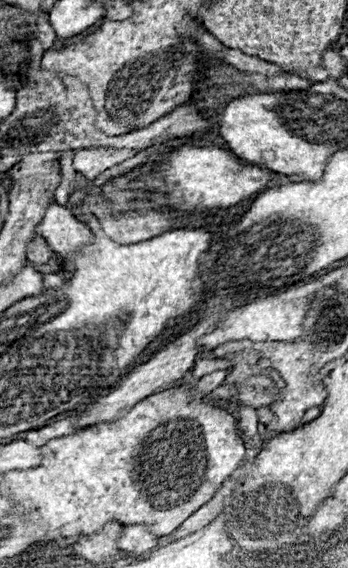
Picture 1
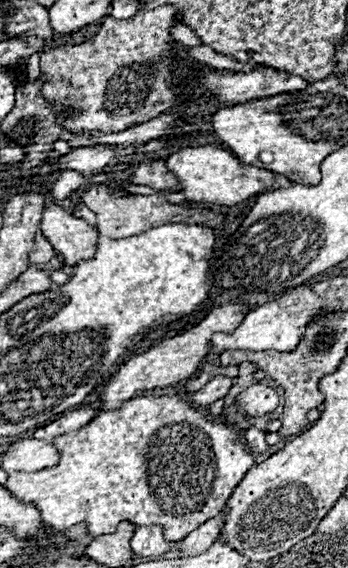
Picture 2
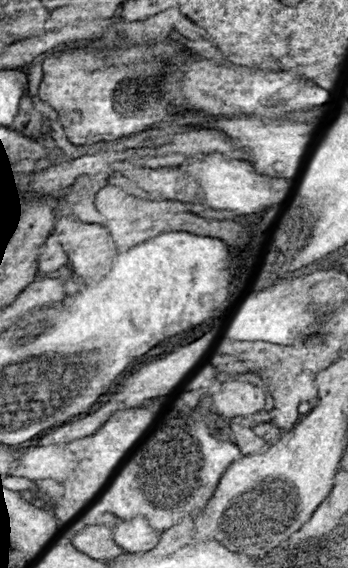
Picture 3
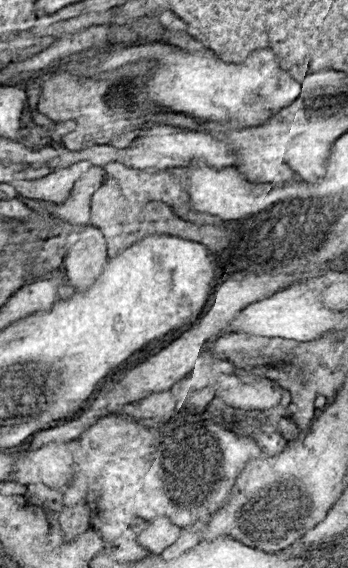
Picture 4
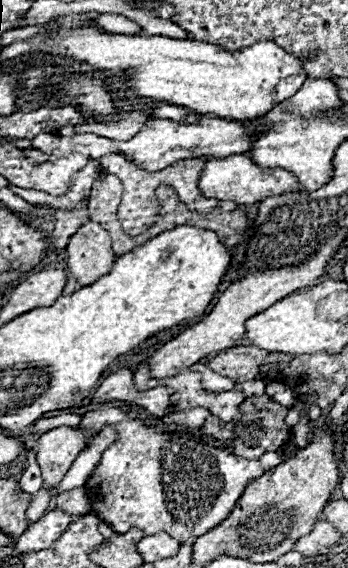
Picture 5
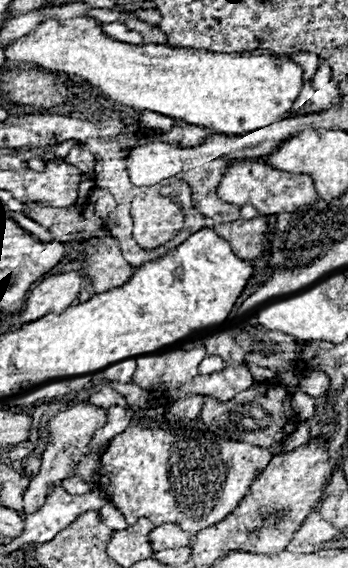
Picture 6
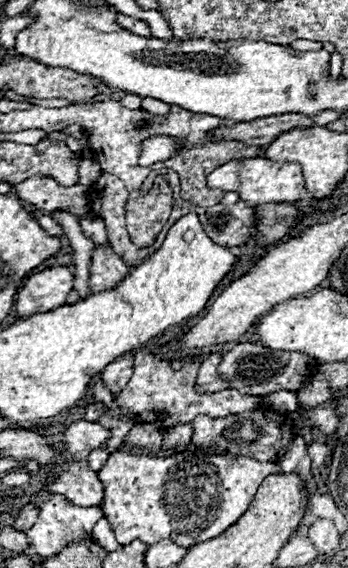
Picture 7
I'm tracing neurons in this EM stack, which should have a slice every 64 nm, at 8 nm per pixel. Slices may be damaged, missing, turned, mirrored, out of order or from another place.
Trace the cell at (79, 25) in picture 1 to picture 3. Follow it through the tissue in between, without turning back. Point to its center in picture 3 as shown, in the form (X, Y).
(96, 4)

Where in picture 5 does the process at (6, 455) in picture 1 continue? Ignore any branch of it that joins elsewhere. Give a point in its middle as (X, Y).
(55, 451)

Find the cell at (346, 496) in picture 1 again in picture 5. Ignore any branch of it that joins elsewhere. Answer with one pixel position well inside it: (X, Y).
(340, 513)

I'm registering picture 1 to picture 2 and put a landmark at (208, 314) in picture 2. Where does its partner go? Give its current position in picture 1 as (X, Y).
(202, 314)

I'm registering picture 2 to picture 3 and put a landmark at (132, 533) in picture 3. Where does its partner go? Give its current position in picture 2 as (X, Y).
(151, 542)

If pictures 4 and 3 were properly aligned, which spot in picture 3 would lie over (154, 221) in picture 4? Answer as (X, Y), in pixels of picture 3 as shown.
(169, 219)

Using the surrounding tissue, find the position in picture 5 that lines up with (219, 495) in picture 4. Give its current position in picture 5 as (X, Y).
(215, 509)

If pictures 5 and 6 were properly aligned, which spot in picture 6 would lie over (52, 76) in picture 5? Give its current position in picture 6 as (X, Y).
(47, 87)

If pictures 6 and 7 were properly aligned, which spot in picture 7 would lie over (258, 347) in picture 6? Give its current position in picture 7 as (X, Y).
(254, 368)

